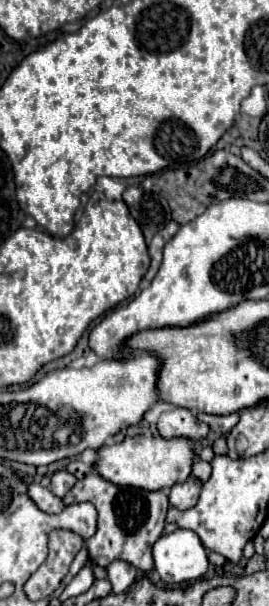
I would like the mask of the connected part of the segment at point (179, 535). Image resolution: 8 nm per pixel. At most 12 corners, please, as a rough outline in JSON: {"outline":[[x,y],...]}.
{"outline":[[177,529],[153,547],[165,583],[205,577],[207,549],[195,531]]}

